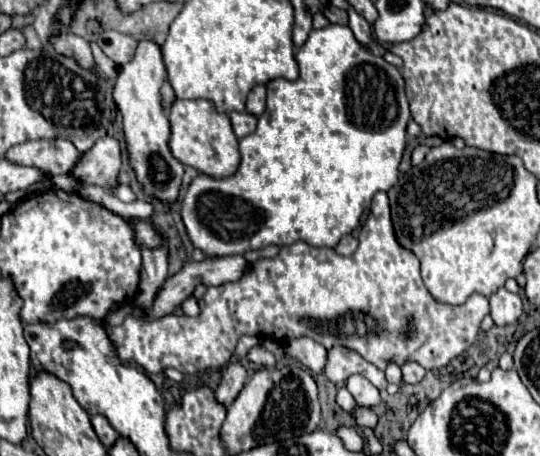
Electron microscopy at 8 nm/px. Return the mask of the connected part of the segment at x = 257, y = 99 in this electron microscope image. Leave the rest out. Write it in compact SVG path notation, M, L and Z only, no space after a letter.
M258 84L256 88L252 88L252 92L248 94L248 102L246 102L246 112L260 116L266 108L266 86Z

